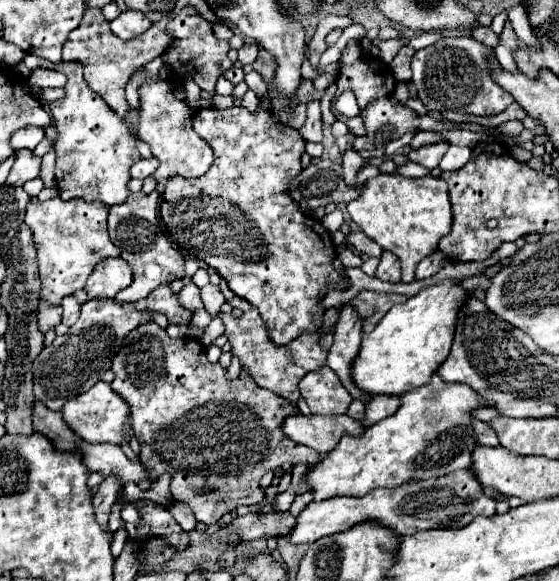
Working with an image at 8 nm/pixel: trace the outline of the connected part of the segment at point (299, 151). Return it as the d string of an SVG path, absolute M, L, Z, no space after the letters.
M242 106L228 110L202 108L194 114L192 128L212 146L214 164L208 174L196 180L184 180L182 176L168 178L160 214L170 230L172 242L184 254L218 270L234 294L256 306L274 344L282 346L298 338L298 334L316 332L322 326L324 314L320 306L322 290L346 290L350 288L350 280L340 276L332 266L336 250L330 232L326 232L320 220L310 220L302 214L298 210L300 206L288 196L290 182L302 172L300 156L304 154L306 140L298 130L282 126L276 118L272 120L272 114L262 106L256 114L250 114Z

